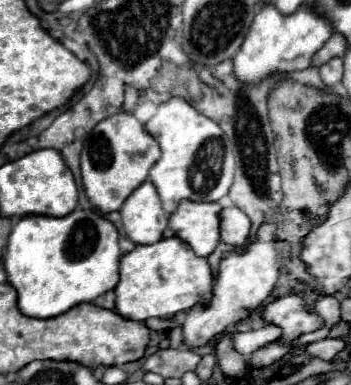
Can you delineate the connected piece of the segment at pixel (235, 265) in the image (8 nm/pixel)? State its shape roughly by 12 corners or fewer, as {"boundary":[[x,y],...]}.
{"boundary":[[273,224],[221,260],[207,308],[183,322],[189,348],[247,320],[279,278]]}

